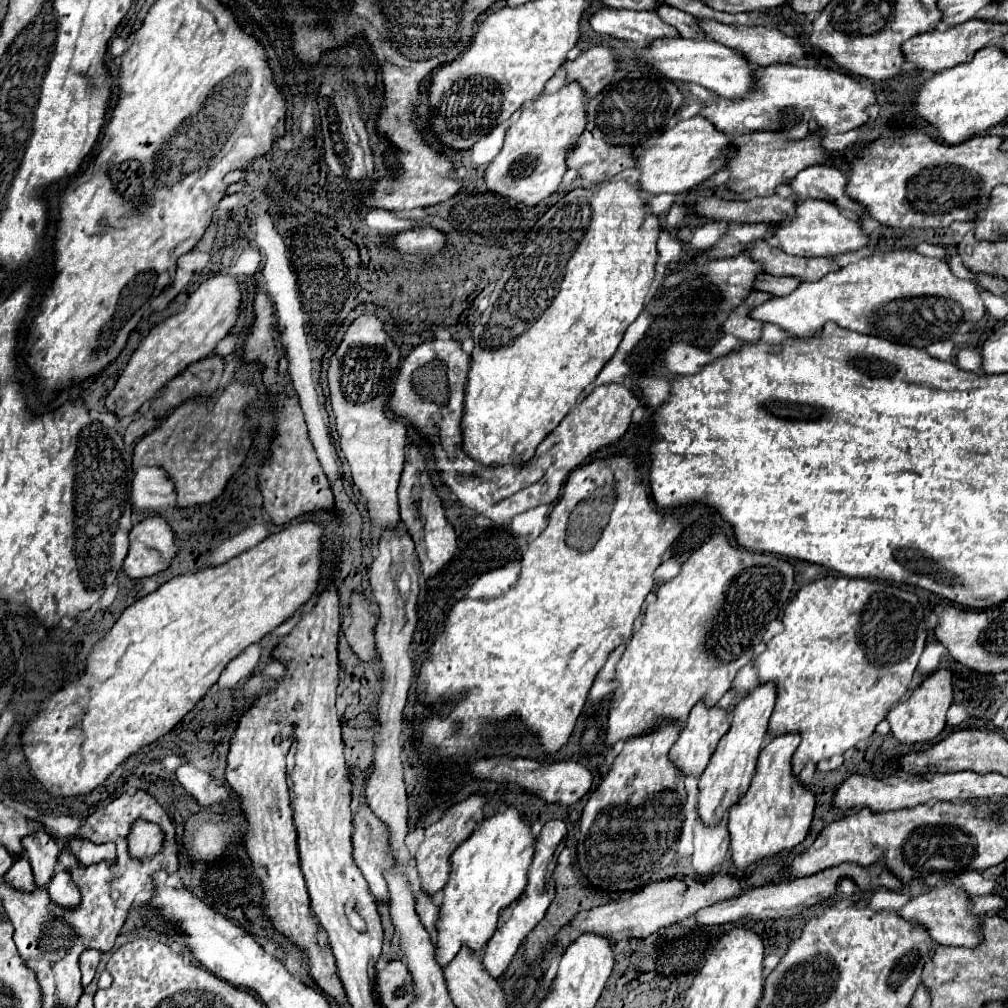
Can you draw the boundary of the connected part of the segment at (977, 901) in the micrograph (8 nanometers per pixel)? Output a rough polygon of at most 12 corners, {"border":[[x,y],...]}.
{"border":[[1000,895],[972,897],[974,913],[990,913],[1004,907]]}

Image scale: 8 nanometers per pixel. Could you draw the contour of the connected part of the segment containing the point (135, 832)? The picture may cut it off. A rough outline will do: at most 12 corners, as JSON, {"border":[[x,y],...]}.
{"border":[[136,819],[128,833],[128,853],[142,861],[160,853],[164,831]]}

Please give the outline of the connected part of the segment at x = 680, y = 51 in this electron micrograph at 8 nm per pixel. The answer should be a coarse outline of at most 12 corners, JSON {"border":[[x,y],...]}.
{"border":[[658,39],[636,55],[724,99],[752,93],[752,63],[718,41]]}

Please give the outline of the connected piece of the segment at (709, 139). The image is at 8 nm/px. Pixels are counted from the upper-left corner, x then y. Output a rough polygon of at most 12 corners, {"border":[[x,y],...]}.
{"border":[[706,117],[638,145],[642,191],[684,193],[734,157]]}

